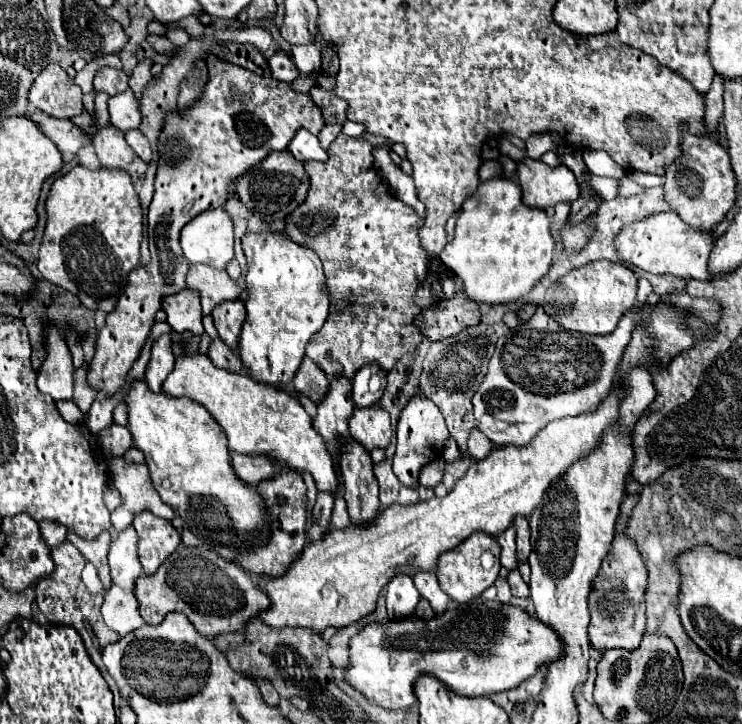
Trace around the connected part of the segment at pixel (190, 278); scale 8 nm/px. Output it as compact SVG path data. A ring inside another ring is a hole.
M191 265L187 273L187 285L203 285L203 313L211 315L211 311L227 301L237 299L243 287L239 281L233 281L227 271L213 269L207 265Z

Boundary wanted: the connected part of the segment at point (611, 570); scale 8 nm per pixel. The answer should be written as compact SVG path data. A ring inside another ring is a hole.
M615 531L611 549L603 559L597 577L591 581L589 593L589 641L597 651L603 653L609 647L639 647L639 641L645 633L645 587L647 567L637 549L637 543L633 543L625 531Z

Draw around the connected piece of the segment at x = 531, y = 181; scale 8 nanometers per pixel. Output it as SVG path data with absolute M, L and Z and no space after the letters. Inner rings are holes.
M525 157L517 163L517 177L523 189L523 203L529 207L547 209L559 201L573 203L579 197L579 185L567 167L549 167L543 161Z

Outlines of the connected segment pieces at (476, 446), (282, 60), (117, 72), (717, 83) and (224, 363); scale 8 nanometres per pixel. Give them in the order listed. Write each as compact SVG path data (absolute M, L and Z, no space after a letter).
M473 429L471 431L471 437L469 437L469 453L473 459L483 459L491 453L493 445L491 441L487 441L487 437L483 437L483 433L479 433L479 429Z
M277 51L271 59L269 59L269 65L271 65L271 73L275 79L279 81L285 81L285 83L291 83L299 77L299 69L295 67L295 63L291 61L291 57L285 53L285 51Z
M105 67L101 69L97 75L95 75L95 91L103 91L107 93L109 97L117 95L117 93L123 93L127 91L127 81L129 81L129 75L123 71L123 69L111 69L111 67Z
M715 77L711 89L705 95L705 125L719 127L723 117L723 79Z
M221 339L211 341L209 359L211 359L219 369L225 369L225 371L231 371L231 373L241 373L241 369L243 369L243 363L241 363L239 355L237 355L235 351L231 351Z

